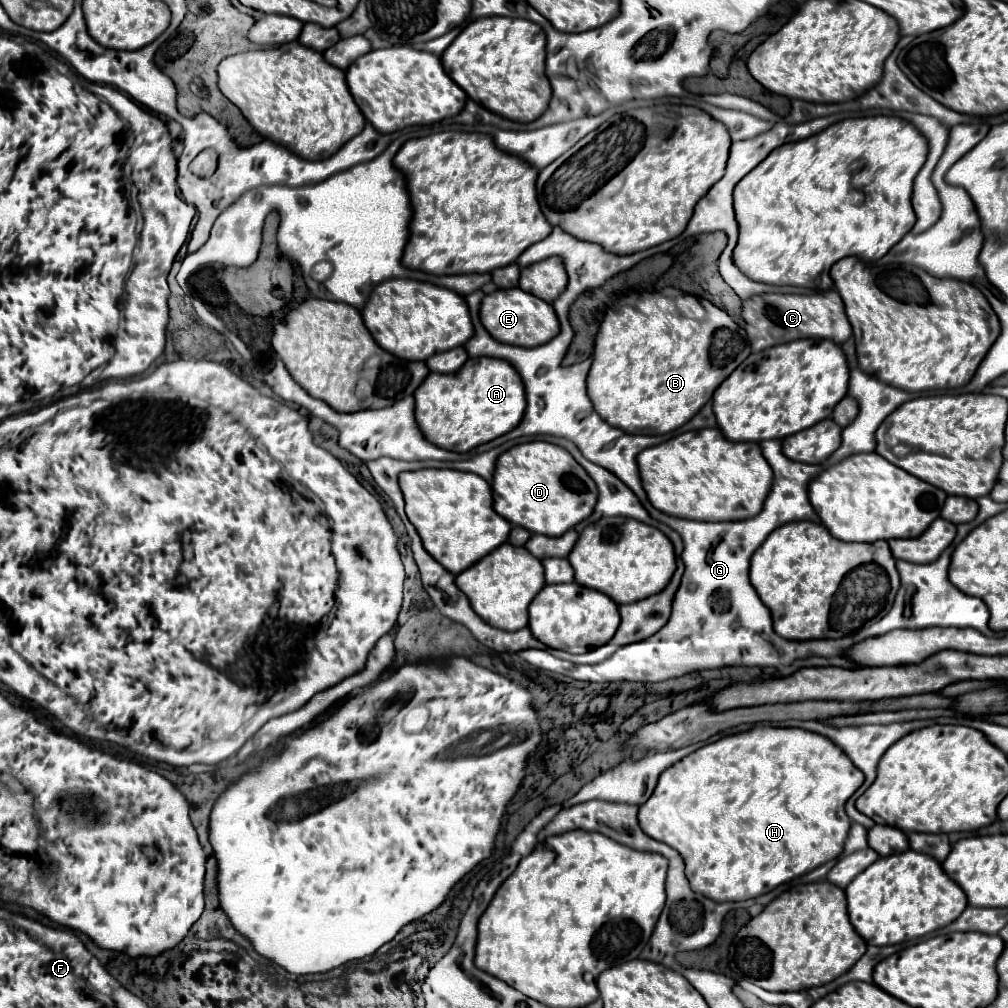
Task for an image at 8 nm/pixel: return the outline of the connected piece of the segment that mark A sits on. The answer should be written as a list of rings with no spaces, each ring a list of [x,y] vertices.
[[[474,357],[460,371],[450,375],[432,373],[414,393],[416,421],[424,437],[448,451],[466,453],[482,443],[488,443],[514,427],[524,417],[526,395],[518,371],[504,359]]]

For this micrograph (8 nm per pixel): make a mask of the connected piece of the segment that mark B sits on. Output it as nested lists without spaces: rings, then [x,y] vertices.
[[[666,287],[656,293],[626,295],[614,303],[604,315],[596,345],[594,361],[588,373],[588,395],[596,413],[626,433],[664,435],[676,431],[690,421],[710,399],[716,387],[750,355],[750,343],[734,319],[716,307],[704,305],[704,299],[688,295],[680,289]]]

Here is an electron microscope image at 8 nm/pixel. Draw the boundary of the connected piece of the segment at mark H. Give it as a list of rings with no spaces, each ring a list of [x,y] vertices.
[[[762,725],[762,727],[754,727],[750,731],[744,731],[744,733],[722,737],[716,743],[704,745],[698,751],[684,757],[682,761],[668,767],[660,775],[652,797],[640,807],[638,821],[640,821],[640,827],[646,835],[650,835],[656,841],[668,843],[670,847],[674,847],[682,855],[682,859],[686,863],[686,877],[690,881],[690,887],[696,893],[706,895],[708,899],[714,899],[718,903],[746,901],[746,899],[754,899],[758,895],[764,895],[764,893],[776,889],[778,885],[788,883],[788,881],[816,869],[818,865],[824,865],[830,859],[836,859],[842,853],[844,841],[846,841],[848,831],[850,831],[850,817],[846,815],[844,805],[854,795],[854,791],[862,785],[862,781],[864,781],[862,771],[858,771],[850,763],[846,753],[836,743],[830,743],[830,739],[826,739],[824,735],[818,735],[818,733],[812,733],[806,729],[798,729],[798,727],[768,727],[768,725],[764,727]]]

